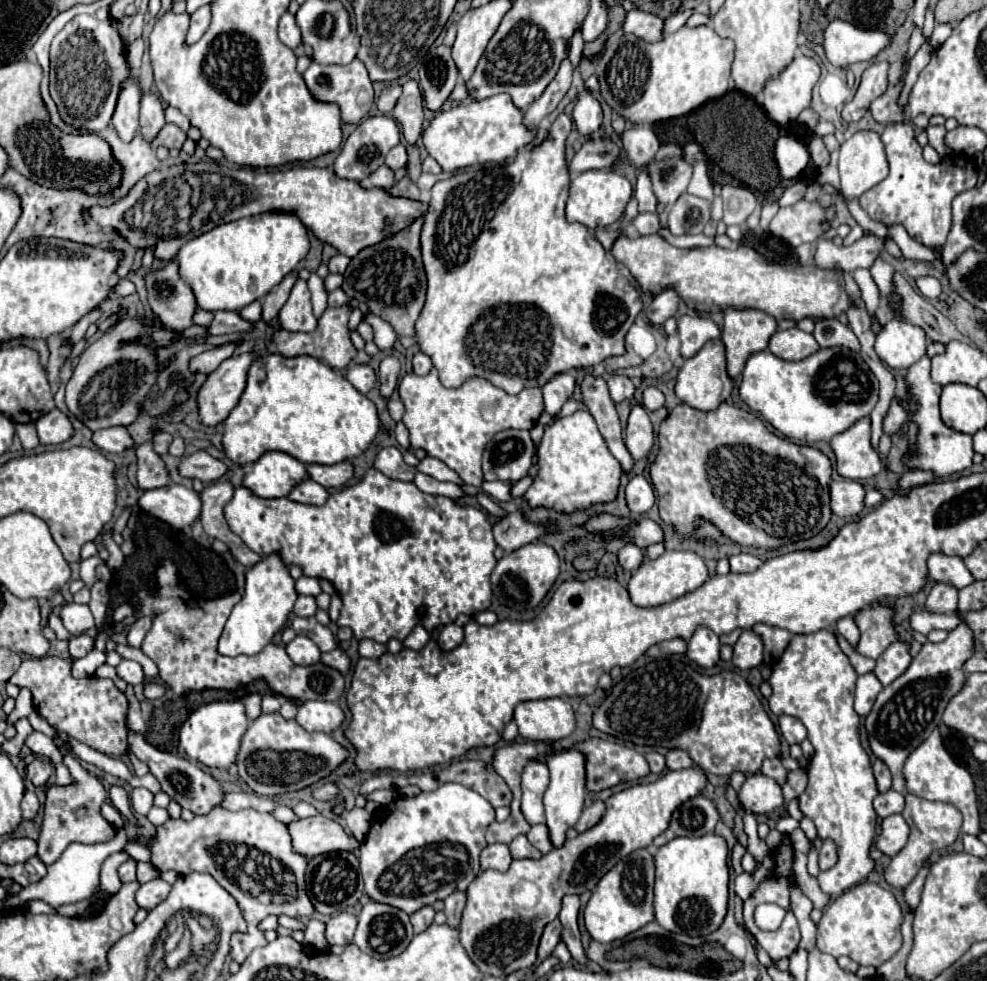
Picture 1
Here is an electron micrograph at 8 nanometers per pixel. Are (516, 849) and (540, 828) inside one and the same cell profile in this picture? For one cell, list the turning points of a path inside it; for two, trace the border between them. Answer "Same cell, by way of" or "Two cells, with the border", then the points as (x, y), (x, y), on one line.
Two cells, with the border (526, 834), (529, 843), (531, 843), (533, 847), (536, 847), (542, 854)

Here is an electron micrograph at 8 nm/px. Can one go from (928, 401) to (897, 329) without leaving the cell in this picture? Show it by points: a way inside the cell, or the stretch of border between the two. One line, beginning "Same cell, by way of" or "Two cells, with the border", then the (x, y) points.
Two cells, with the border (907, 370), (909, 369), (909, 367), (915, 365), (917, 361), (920, 361), (924, 356), (926, 356)

